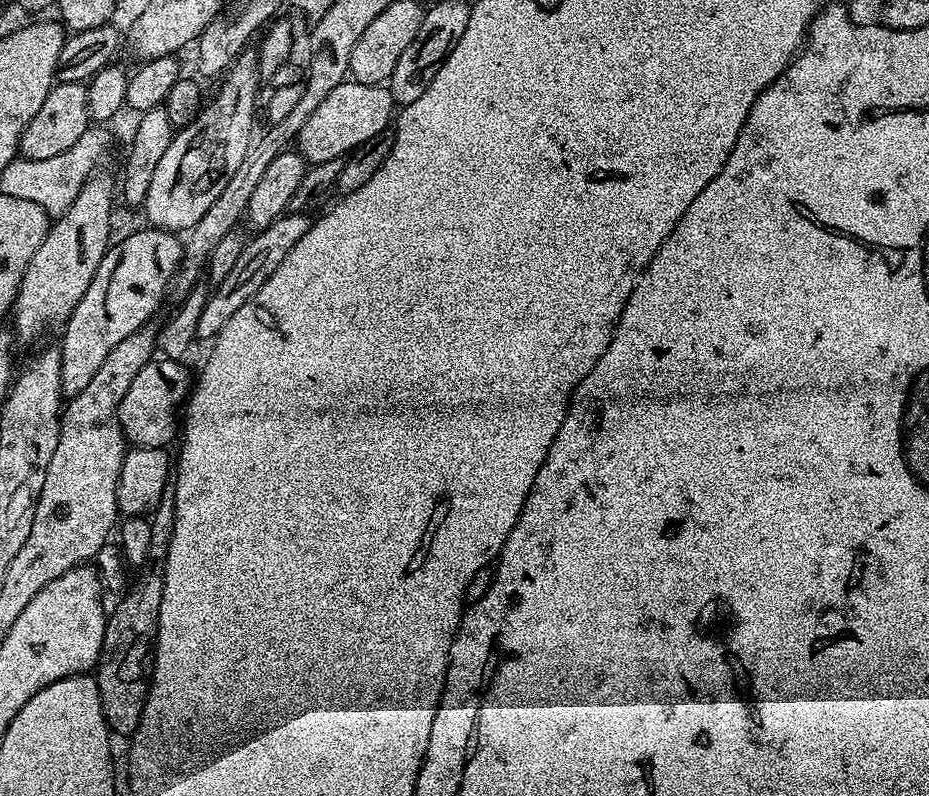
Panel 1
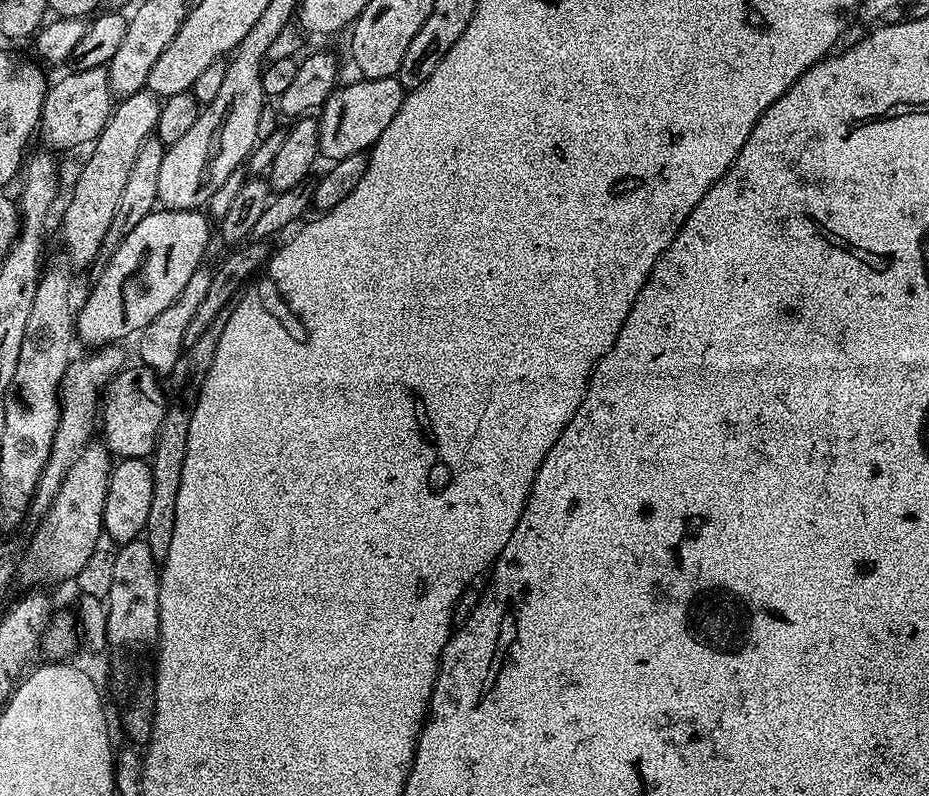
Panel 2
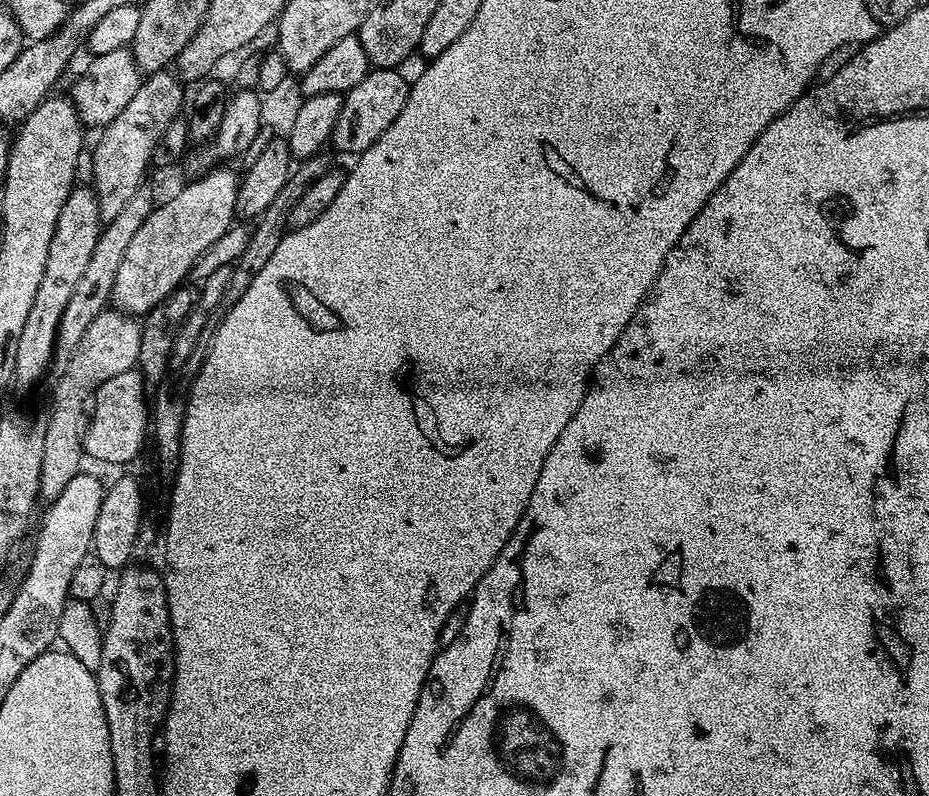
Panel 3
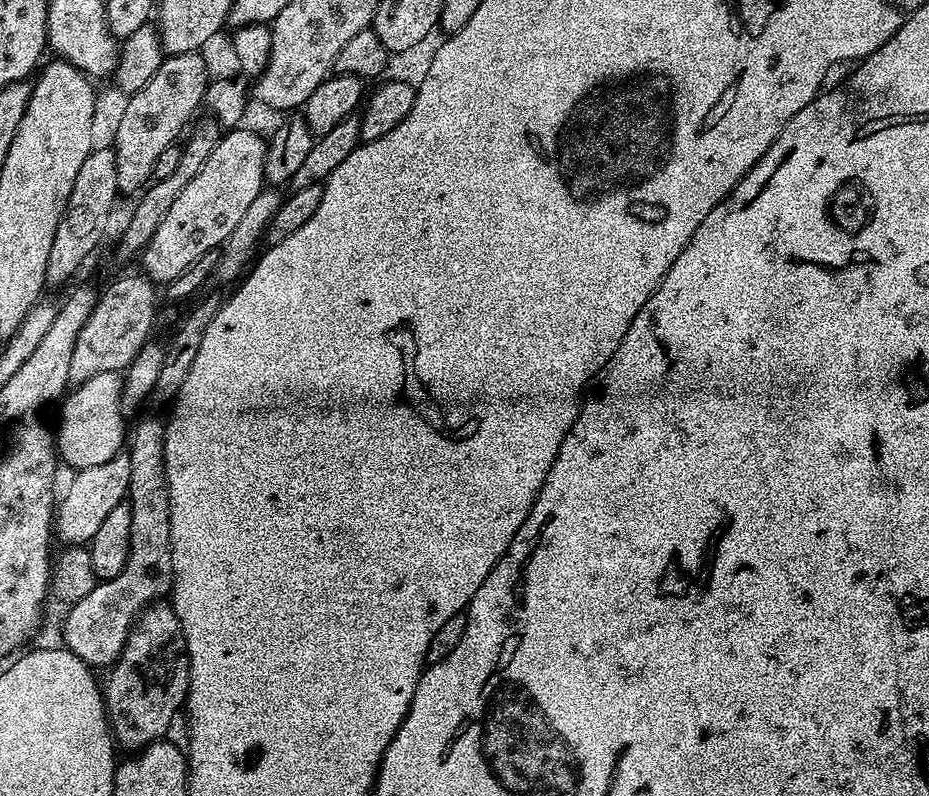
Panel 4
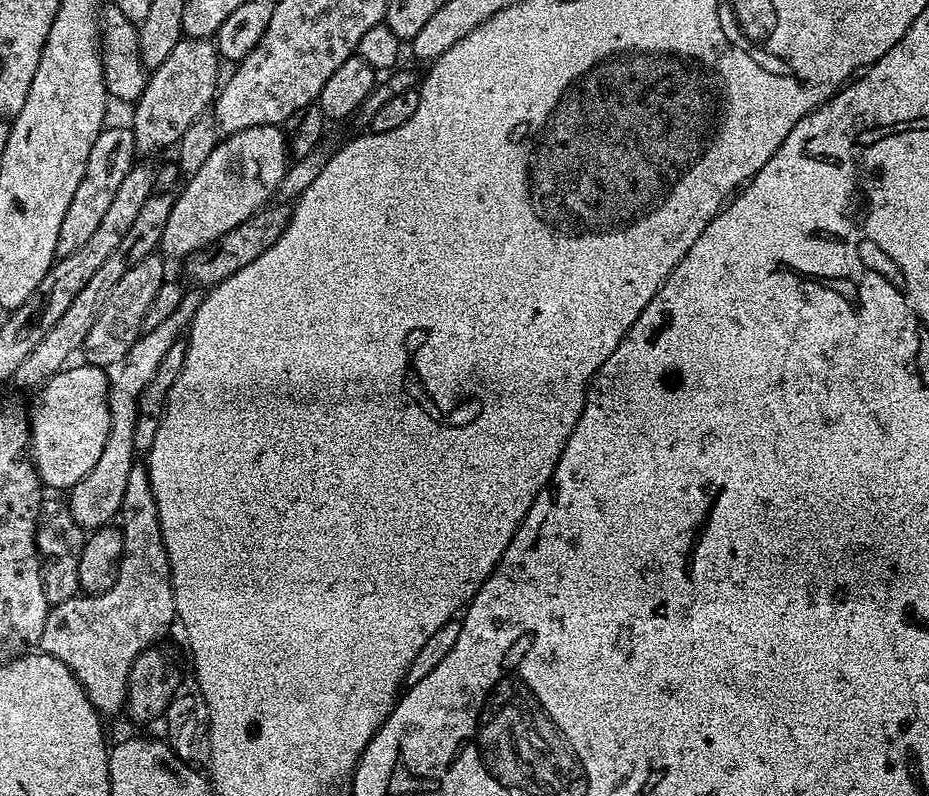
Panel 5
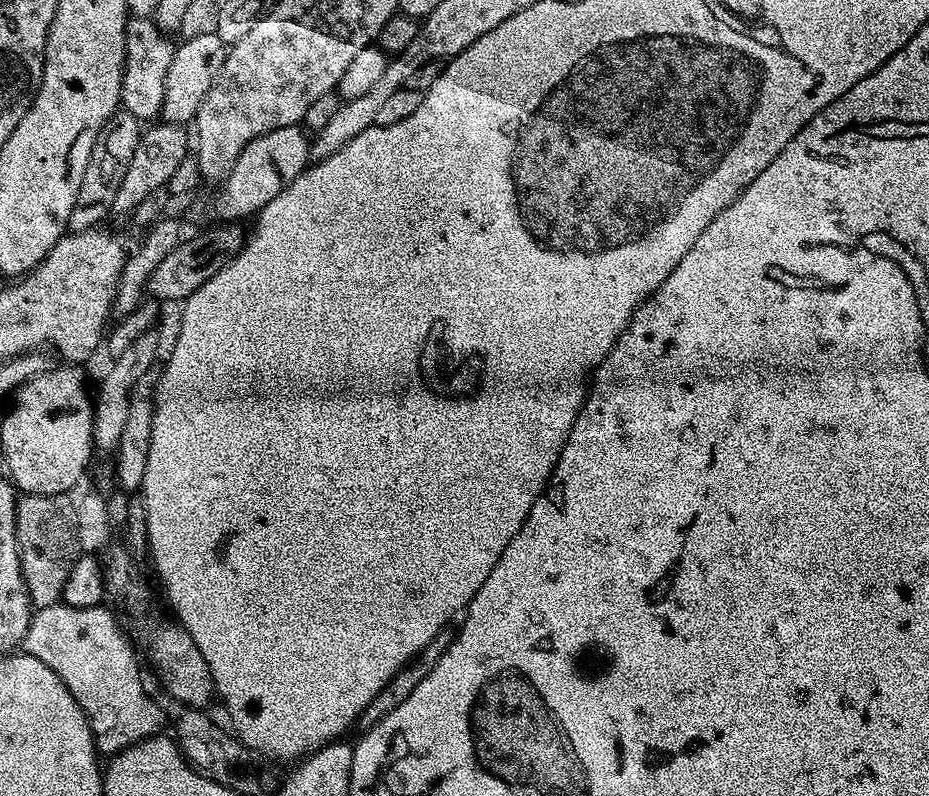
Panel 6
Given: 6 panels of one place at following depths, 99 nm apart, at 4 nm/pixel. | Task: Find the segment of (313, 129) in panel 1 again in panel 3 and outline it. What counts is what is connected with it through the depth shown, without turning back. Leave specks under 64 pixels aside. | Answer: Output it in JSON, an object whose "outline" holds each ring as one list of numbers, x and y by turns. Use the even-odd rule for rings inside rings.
{"outline":[[372,68,350,91,343,93,342,110,338,114,338,122,334,122,331,147,340,152,359,154,374,146,386,130,390,130,390,122,402,114,402,106,408,101,409,81,404,81,403,71,395,68]]}

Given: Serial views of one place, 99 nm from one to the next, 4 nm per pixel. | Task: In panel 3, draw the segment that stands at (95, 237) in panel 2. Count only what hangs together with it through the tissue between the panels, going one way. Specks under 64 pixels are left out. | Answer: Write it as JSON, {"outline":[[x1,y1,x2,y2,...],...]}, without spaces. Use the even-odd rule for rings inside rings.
{"outline":[[165,70,151,73,141,79,138,94,114,118,114,122,104,125,99,133,100,141,92,152,92,181,101,221,118,218,118,213,134,198,134,194,145,183,144,175,150,172,154,146,158,138,166,134,166,126,176,120,186,103,186,88,175,71]]}

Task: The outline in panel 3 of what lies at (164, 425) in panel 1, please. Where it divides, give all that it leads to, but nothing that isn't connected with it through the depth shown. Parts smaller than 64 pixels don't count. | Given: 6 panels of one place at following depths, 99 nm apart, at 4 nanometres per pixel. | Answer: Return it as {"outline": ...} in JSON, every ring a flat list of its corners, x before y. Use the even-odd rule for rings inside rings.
{"outline":[[133,370,115,375,101,384,90,404,90,419,85,432,84,451,104,464,128,464,144,448,150,432,150,408,144,404,144,377]]}

